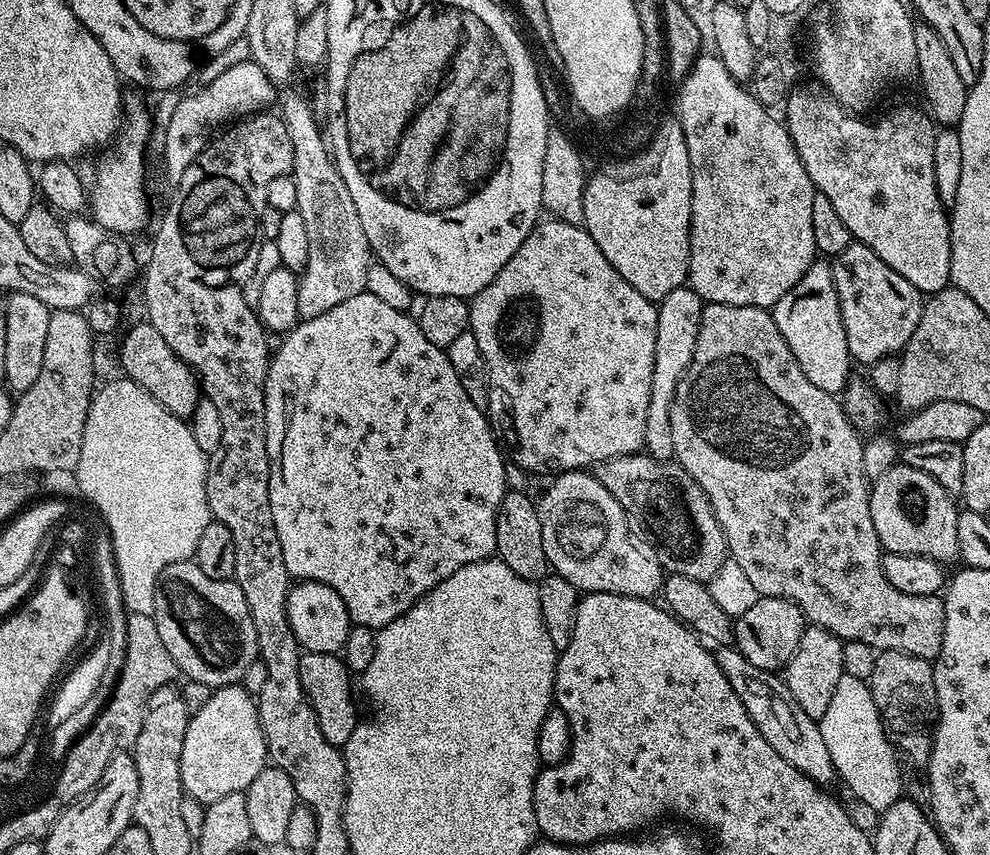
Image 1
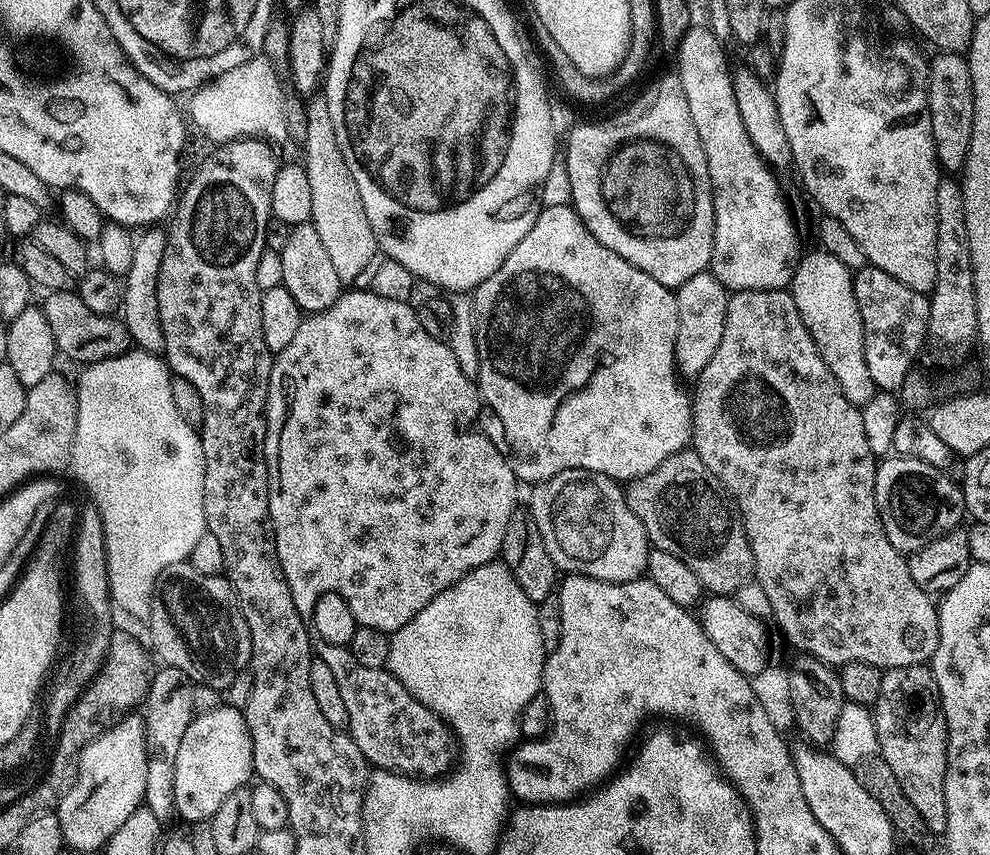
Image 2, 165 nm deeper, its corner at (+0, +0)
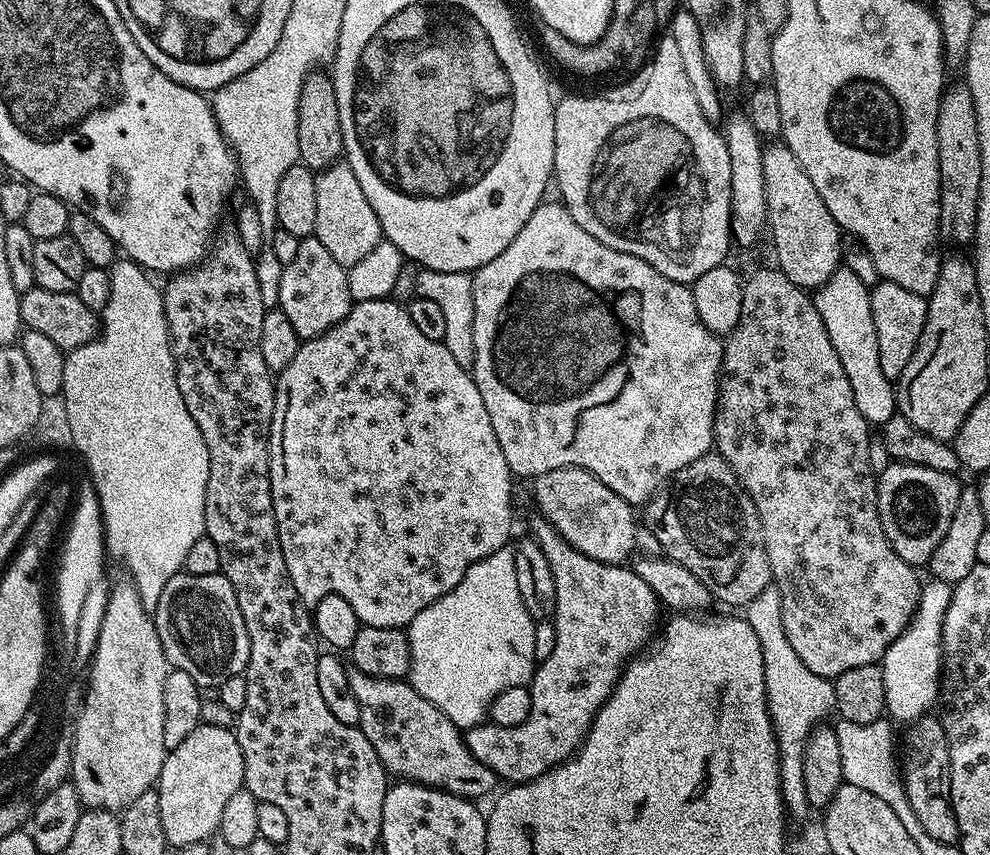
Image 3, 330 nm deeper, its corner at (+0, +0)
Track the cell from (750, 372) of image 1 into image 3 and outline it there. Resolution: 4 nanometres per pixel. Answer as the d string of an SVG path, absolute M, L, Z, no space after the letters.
M771 267L758 269L749 280L747 277L743 281L742 318L738 318L738 326L724 340L724 364L720 368L720 401L716 403L716 425L712 431L714 448L734 470L740 485L744 487L746 494L750 494L758 510L766 558L772 571L772 584L782 594L782 626L786 630L786 638L790 638L790 646L794 646L798 658L802 658L802 662L806 662L806 666L814 674L835 678L846 670L854 670L854 666L883 661L885 650L904 633L916 613L922 580L916 577L917 569L913 565L898 558L894 546L890 546L886 538L886 530L882 530L882 518L876 501L878 476L872 471L868 453L870 425L866 418L862 418L862 413L854 402L850 378L846 378L846 370L842 370L838 350L834 350L834 342L830 342L830 334L826 334L826 326L822 326L815 299L805 289L790 282L790 278L786 278L779 267Z

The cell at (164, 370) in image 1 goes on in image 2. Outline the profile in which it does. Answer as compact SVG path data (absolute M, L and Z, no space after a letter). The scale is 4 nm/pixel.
M79 291L48 292L45 297L42 307L46 322L50 322L50 334L54 334L57 353L61 357L69 356L70 359L77 360L80 366L87 366L121 356L133 347L133 340L123 320L116 316L94 314L90 306L82 302Z

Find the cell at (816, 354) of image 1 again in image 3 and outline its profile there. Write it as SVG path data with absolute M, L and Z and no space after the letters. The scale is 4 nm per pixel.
M843 266L836 269L836 273L815 289L814 299L816 309L822 318L822 326L826 326L826 334L830 334L830 342L834 342L834 350L838 350L838 358L842 362L842 370L846 370L846 378L850 378L850 390L854 390L854 402L862 418L868 420L869 425L883 426L890 417L897 415L896 390L893 381L882 374L882 362L878 358L878 334L874 330L874 314L872 313L872 294L869 285L854 274L854 270Z

